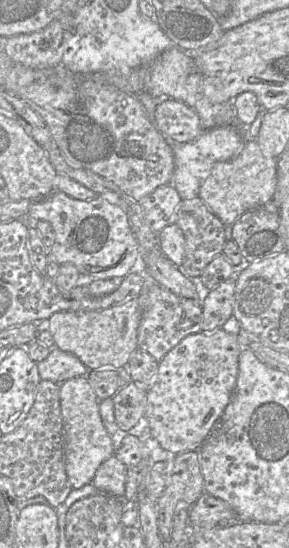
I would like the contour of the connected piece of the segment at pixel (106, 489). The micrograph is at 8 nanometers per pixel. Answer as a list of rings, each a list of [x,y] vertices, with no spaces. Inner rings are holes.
[[[112,454],[98,468],[92,484],[101,493],[115,498],[123,498],[125,494],[127,469],[128,467]]]

